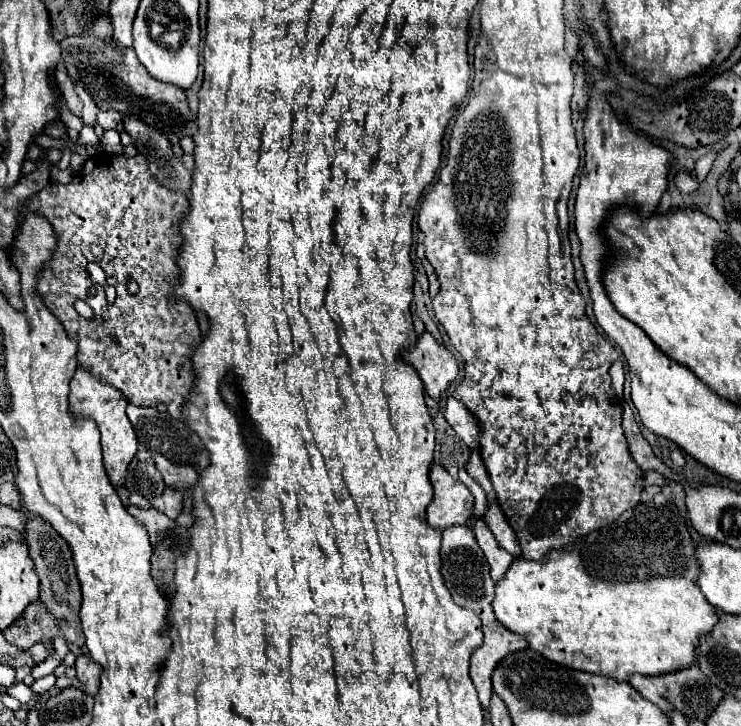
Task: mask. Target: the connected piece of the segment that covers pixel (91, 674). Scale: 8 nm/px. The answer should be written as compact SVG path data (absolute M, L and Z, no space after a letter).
M79 656L75 662L75 670L77 670L77 678L83 682L85 692L95 696L99 690L99 676L103 668L97 662L93 662L89 656Z

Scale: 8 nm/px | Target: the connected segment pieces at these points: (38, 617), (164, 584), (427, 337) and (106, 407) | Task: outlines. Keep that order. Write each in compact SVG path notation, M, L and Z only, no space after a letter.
M33 602L25 614L23 620L9 626L3 636L9 644L19 646L21 650L29 650L37 642L53 640L59 636L61 630L57 626L57 620L49 614L49 610L41 602Z
M127 508L131 516L135 516L149 532L153 558L151 558L151 576L157 582L161 594L173 598L175 594L175 562L181 558L191 544L189 530L179 526L175 520L169 520L155 508Z
M427 330L417 336L415 346L411 350L405 350L403 358L419 372L425 390L433 400L441 398L441 394L449 388L449 384L459 372L455 356L443 344L439 344Z
M77 370L71 380L71 394L69 394L69 412L77 418L91 418L99 432L101 432L101 446L103 446L103 460L105 470L113 486L123 486L129 462L137 454L137 436L135 430L125 414L127 400L125 396L111 388L109 384L103 384L99 378L93 378L93 374L85 370Z

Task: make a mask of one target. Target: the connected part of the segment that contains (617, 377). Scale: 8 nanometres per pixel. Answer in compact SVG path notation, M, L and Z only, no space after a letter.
M619 360L613 362L613 366L611 366L611 380L613 380L613 388L615 388L617 398L623 400L623 382L625 382L625 374L623 374L623 364L621 364Z

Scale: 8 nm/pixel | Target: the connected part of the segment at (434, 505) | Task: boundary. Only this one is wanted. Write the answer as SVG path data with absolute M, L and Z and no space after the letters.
M439 464L431 466L429 480L433 484L433 500L427 506L427 522L437 530L465 524L473 516L473 496L467 486Z

